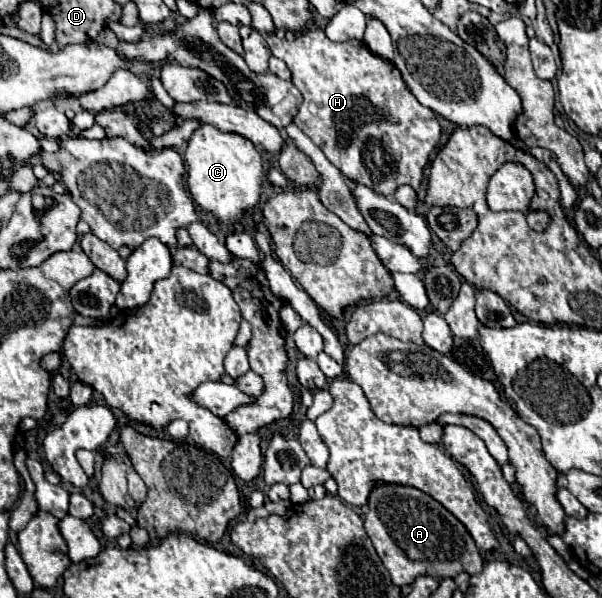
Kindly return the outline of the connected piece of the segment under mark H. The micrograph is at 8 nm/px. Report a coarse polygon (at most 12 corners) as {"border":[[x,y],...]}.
{"border":[[266,36],[294,124],[350,180],[418,190],[434,112],[362,40]]}

